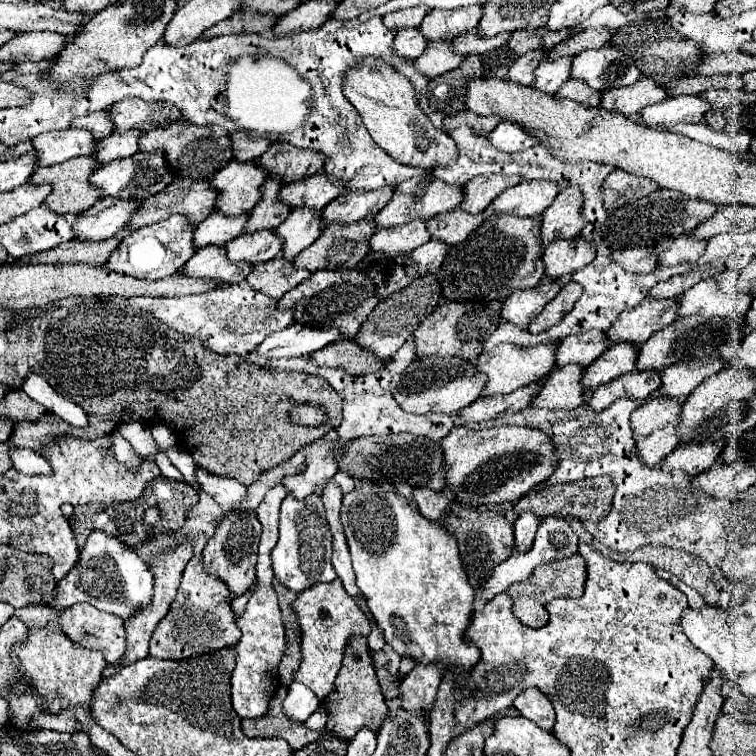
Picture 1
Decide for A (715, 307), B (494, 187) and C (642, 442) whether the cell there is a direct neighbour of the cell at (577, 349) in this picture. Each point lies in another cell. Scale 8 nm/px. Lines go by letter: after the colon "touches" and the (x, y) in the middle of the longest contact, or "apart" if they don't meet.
A: apart
B: apart
C: apart

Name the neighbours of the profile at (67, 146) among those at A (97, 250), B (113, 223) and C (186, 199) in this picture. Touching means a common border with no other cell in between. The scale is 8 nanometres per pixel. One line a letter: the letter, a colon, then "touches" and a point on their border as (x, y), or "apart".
A: apart
B: apart
C: apart

